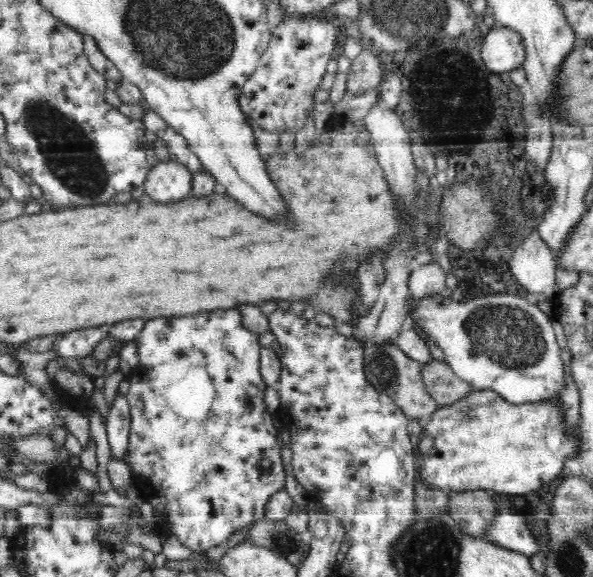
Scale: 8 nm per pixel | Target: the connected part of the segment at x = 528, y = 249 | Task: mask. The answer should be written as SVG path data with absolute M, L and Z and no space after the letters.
M535 228L518 246L508 266L516 282L528 293L542 292L554 302L561 292L555 281L556 263L557 258Z

